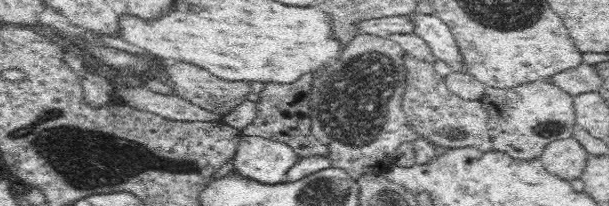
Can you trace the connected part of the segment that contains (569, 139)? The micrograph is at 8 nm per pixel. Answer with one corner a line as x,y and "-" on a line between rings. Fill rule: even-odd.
569,135
547,141
539,157
551,174
573,181
580,178
590,156
583,145
573,135

